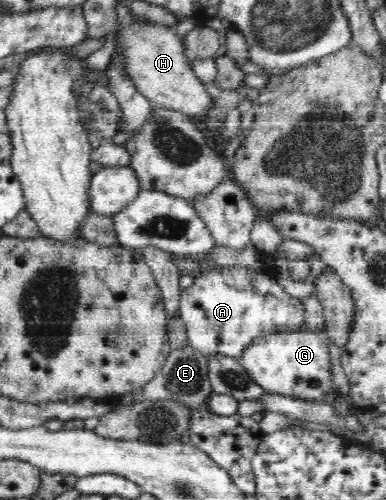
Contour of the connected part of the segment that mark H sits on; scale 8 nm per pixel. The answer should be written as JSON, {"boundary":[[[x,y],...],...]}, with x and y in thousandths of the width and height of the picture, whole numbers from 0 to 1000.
{"boundary":[[[345,48],[308,60],[308,88],[324,96],[329,112],[329,150],[342,158],[350,178],[381,196],[386,204],[415,216],[453,220],[484,228],[492,236],[521,240],[549,216],[549,198],[541,184],[531,180],[521,160],[510,156],[492,128],[484,126],[474,102],[472,80],[456,72],[448,56],[422,54],[417,48]]]}

